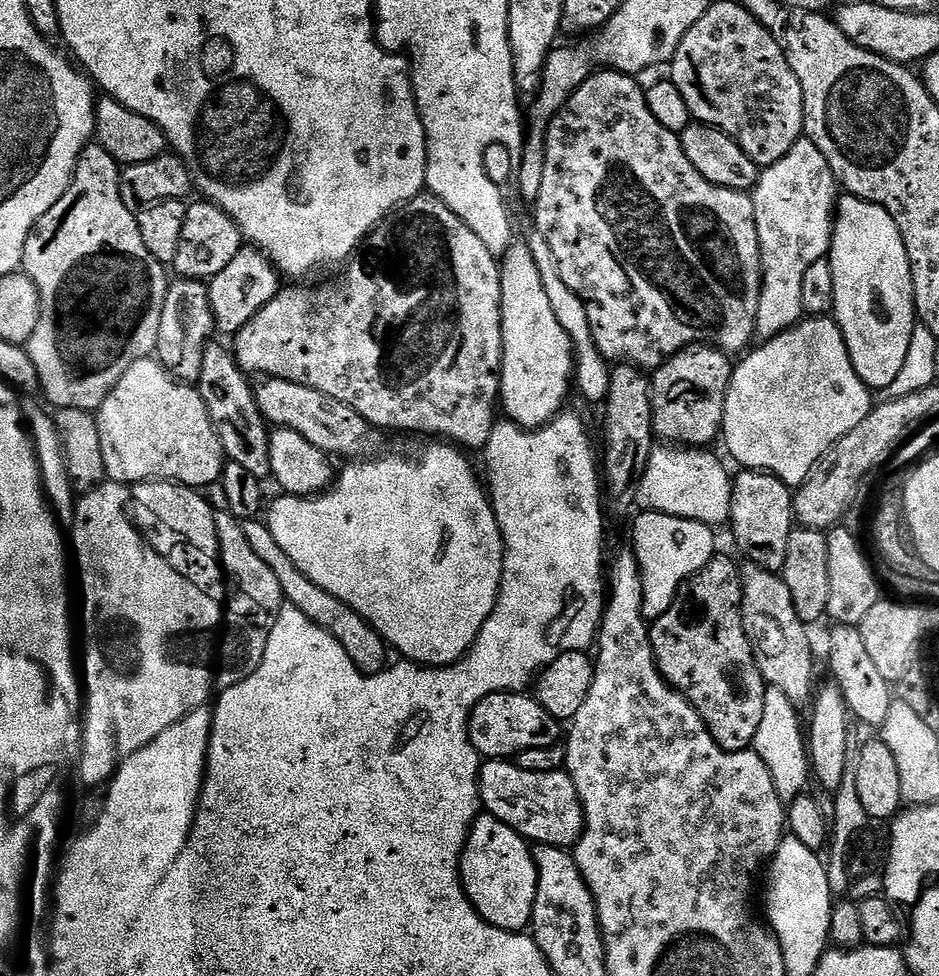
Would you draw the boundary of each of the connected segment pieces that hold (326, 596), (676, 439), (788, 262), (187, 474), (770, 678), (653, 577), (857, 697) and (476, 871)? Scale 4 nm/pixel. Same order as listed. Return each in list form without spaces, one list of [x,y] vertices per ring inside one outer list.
[[[263,519],[247,521],[243,525],[243,529],[246,534],[246,542],[250,542],[250,550],[254,550],[254,554],[258,554],[258,558],[262,558],[262,562],[266,562],[266,566],[270,566],[270,570],[274,570],[274,578],[278,578],[287,603],[302,610],[302,614],[306,614],[306,618],[310,618],[318,626],[328,631],[346,649],[357,668],[365,676],[378,676],[389,667],[389,645],[384,643],[383,638],[353,608],[346,606],[338,598],[334,598],[334,594],[314,586],[314,582],[310,582],[310,578],[306,578],[306,574],[302,574],[302,570],[298,570],[298,566],[294,566],[294,562],[290,562],[290,558],[286,558],[286,550],[282,550],[282,546],[278,546],[278,542],[274,542],[274,534],[270,534],[267,523]]]
[[[693,346],[691,348],[685,348],[683,352],[680,352],[679,355],[673,356],[663,368],[659,369],[655,373],[655,378],[651,381],[651,394],[652,394],[652,404],[653,410],[655,412],[655,435],[657,437],[664,439],[661,441],[667,442],[672,446],[691,446],[693,449],[700,450],[705,446],[708,446],[708,443],[712,439],[719,437],[721,435],[722,429],[724,427],[724,407],[726,406],[726,394],[728,393],[728,387],[732,381],[732,369],[734,367],[733,361],[731,360],[729,353],[721,352],[719,347],[712,346],[712,348],[700,348],[701,346]]]
[[[801,138],[781,160],[761,171],[760,181],[751,189],[750,195],[754,202],[762,261],[756,336],[771,338],[795,328],[805,315],[802,280],[809,266],[825,259],[832,247],[838,181],[822,150],[818,150],[814,141]]]
[[[159,359],[134,362],[114,390],[110,390],[95,418],[109,481],[117,484],[175,482],[193,490],[204,490],[223,477],[224,448],[206,402],[195,387],[169,376]]]
[[[755,562],[740,568],[740,582],[744,586],[744,629],[756,649],[756,661],[765,681],[776,689],[782,690],[788,700],[803,706],[813,699],[814,652],[812,640],[805,621],[801,620],[790,594],[790,586],[776,573]]]
[[[641,511],[641,516],[635,517],[636,525],[632,528],[630,547],[636,554],[636,561],[640,567],[640,581],[644,586],[644,619],[655,622],[659,616],[667,617],[673,611],[672,603],[680,592],[680,587],[700,575],[712,563],[716,552],[716,536],[713,525],[703,524],[697,520],[687,520],[677,516],[667,516],[661,512]]]
[[[837,625],[833,627],[830,636],[832,646],[830,648],[830,668],[834,674],[833,679],[843,692],[848,705],[849,713],[868,726],[883,727],[890,712],[890,706],[894,699],[891,685],[878,671],[874,658],[868,654],[865,638],[859,627],[851,625]]]
[[[491,814],[481,815],[477,819],[469,833],[468,843],[464,845],[460,879],[464,885],[464,892],[468,895],[468,901],[488,924],[501,928],[504,932],[518,933],[523,933],[531,925],[534,902],[538,894],[538,870],[529,841],[517,834],[509,824],[503,824]]]

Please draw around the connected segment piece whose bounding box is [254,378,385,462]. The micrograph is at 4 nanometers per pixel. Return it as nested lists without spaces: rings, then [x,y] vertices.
[[[268,378],[263,383],[261,388],[255,389],[254,395],[260,413],[269,425],[294,430],[302,434],[306,442],[328,453],[329,457],[345,456],[348,462],[367,462],[385,451],[385,433],[366,418],[362,418],[362,414],[358,414],[358,410],[354,410],[346,402],[294,382]]]

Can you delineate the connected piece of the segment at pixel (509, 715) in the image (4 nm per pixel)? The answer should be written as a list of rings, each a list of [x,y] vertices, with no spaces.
[[[500,692],[496,696],[488,696],[476,707],[476,711],[472,716],[472,723],[470,725],[470,735],[472,738],[472,744],[476,747],[477,752],[481,757],[487,758],[489,761],[499,760],[501,758],[515,758],[520,755],[521,752],[526,752],[531,748],[554,748],[561,743],[562,732],[560,736],[560,728],[562,728],[561,721],[554,719],[550,713],[544,708],[544,705],[540,703],[539,699],[528,697],[528,694],[517,694],[514,692]]]

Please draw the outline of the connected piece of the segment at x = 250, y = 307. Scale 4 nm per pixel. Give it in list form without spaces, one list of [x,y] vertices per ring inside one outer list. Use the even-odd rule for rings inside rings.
[[[255,246],[241,247],[240,252],[217,276],[210,281],[212,313],[217,329],[235,334],[247,326],[264,306],[280,293],[282,276],[271,260]],[[281,280],[281,281],[280,281]]]

